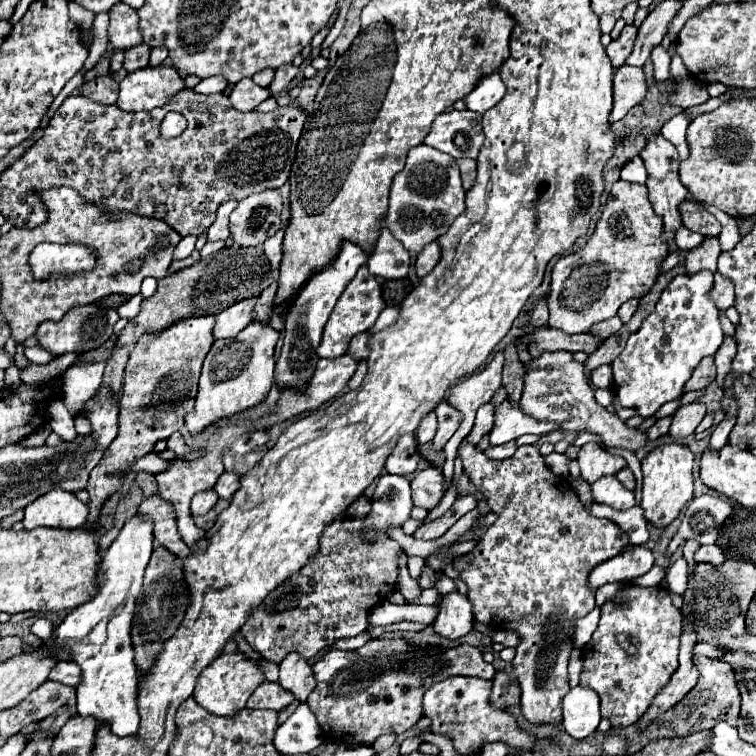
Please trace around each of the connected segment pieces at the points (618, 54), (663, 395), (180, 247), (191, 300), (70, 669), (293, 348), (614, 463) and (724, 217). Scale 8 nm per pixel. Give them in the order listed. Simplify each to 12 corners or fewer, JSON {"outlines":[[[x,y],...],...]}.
{"outlines":[[[625,26],[605,50],[613,68],[633,52],[637,28]],[[713,272],[675,276],[613,360],[653,416],[723,342]],[[185,236],[177,244],[173,258],[187,258],[195,250],[195,236]],[[261,246],[159,280],[119,332],[103,386],[119,398],[141,336],[217,314],[273,282]],[[57,660],[49,680],[77,686],[81,670],[75,662]],[[343,242],[285,314],[279,388],[303,388],[323,326],[369,252]],[[595,442],[581,446],[577,462],[587,482],[617,474],[625,458]],[[707,206],[721,222],[719,242],[723,250],[735,248],[741,240],[737,220],[729,214]]]}

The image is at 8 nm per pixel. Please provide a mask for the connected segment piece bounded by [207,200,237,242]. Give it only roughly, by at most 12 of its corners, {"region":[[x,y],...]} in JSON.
{"region":[[235,200],[219,206],[217,218],[207,230],[207,242],[227,240],[229,214]]}

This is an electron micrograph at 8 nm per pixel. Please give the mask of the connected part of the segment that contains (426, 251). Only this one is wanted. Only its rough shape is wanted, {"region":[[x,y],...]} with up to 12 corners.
{"region":[[427,244],[415,260],[415,272],[423,278],[439,262],[439,244]]}

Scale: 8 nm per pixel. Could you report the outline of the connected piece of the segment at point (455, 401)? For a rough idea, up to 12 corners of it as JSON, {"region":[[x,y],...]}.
{"region":[[503,352],[479,376],[459,382],[447,402],[463,422],[445,444],[443,474],[453,476],[459,442],[471,432],[475,412],[501,388]]}

